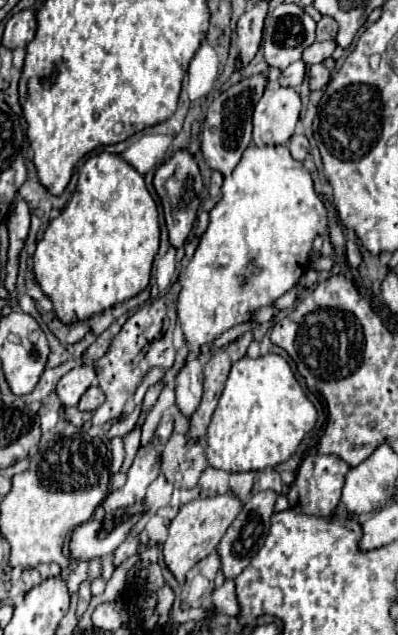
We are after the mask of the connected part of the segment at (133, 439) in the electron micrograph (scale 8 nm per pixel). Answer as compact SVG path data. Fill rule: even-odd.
M132 430L124 436L124 448L126 448L126 458L124 458L124 464L122 464L122 472L128 472L132 462L134 462L134 456L140 448L140 432L138 430Z

